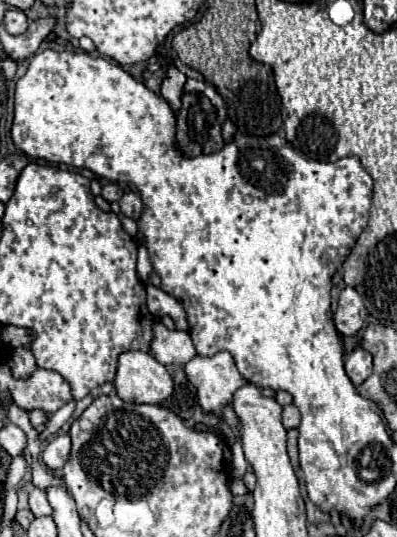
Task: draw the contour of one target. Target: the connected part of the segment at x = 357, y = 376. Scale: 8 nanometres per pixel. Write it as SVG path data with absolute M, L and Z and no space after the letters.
M355 348L347 358L345 358L345 372L351 378L355 386L359 386L373 370L373 358L367 350Z

